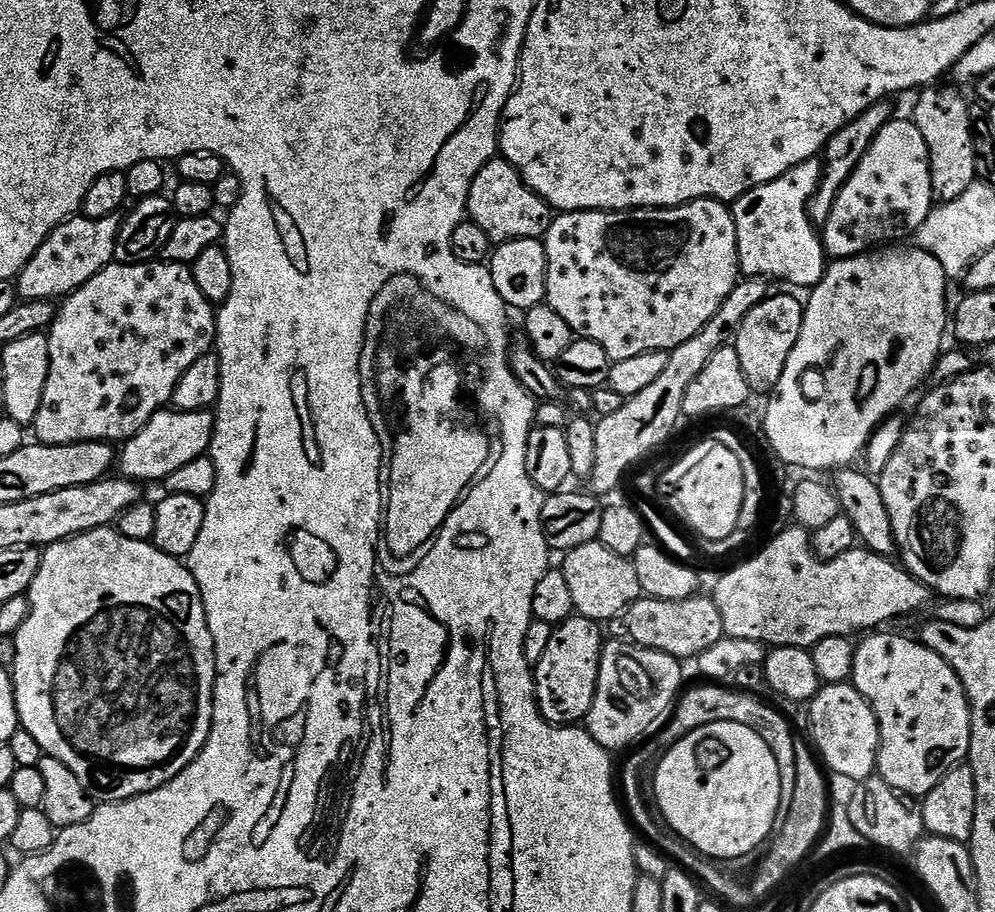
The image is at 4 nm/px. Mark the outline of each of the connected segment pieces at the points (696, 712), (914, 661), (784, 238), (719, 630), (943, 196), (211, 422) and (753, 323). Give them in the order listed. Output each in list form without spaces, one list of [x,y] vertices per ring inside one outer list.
[[[700,682],[697,688],[686,692],[674,704],[673,715],[677,719],[676,739],[678,741],[684,740],[686,734],[690,734],[702,726],[710,726],[714,722],[738,722],[742,726],[754,730],[754,734],[758,734],[758,738],[762,738],[762,742],[766,742],[766,746],[770,746],[770,754],[774,754],[774,762],[786,760],[786,758],[788,760],[796,758],[798,740],[797,737],[792,737],[792,728],[788,725],[787,718],[782,713],[775,712],[770,705],[763,704],[759,700],[761,698],[759,695],[741,692],[735,686],[725,686],[720,682]]]
[[[876,630],[871,634],[865,635],[864,641],[856,644],[856,653],[854,654],[854,670],[850,683],[857,688],[862,694],[862,698],[866,698],[870,702],[870,706],[874,710],[874,714],[878,718],[878,730],[880,731],[880,753],[876,759],[876,767],[878,774],[895,792],[903,794],[905,797],[923,798],[926,794],[930,794],[930,790],[934,790],[934,786],[938,786],[938,782],[942,782],[942,778],[952,768],[958,764],[965,763],[970,750],[970,738],[972,737],[972,711],[968,705],[968,696],[964,693],[962,682],[958,678],[958,674],[954,674],[954,670],[949,664],[938,654],[934,654],[934,650],[930,650],[926,645],[921,644],[919,639],[908,636],[895,636],[892,632],[884,632],[888,630]]]
[[[819,159],[807,160],[798,166],[794,166],[790,170],[786,170],[786,174],[782,174],[778,178],[774,178],[774,182],[766,182],[762,186],[758,186],[754,190],[750,190],[746,194],[739,196],[731,205],[732,217],[734,218],[734,230],[738,238],[738,262],[740,263],[741,273],[748,278],[767,278],[769,281],[785,280],[788,284],[797,284],[803,290],[811,290],[815,288],[816,283],[824,276],[826,267],[826,253],[824,250],[824,242],[821,233],[818,231],[817,225],[810,222],[808,217],[808,199],[814,194],[814,190],[820,181],[820,170],[822,164]]]
[[[697,594],[678,602],[638,599],[625,612],[607,621],[607,635],[611,639],[621,640],[627,644],[637,644],[646,650],[658,650],[662,654],[670,654],[681,662],[695,661],[696,657],[710,650],[714,642],[725,637],[722,614],[718,614],[715,599],[711,595],[704,595]]]
[[[928,86],[919,93],[916,109],[910,113],[911,119],[922,130],[926,146],[930,150],[930,170],[932,171],[932,194],[939,203],[954,202],[958,194],[966,194],[970,186],[977,183],[975,172],[975,138],[973,133],[974,114],[968,109],[961,89]]]
[[[161,410],[155,412],[146,422],[146,426],[135,429],[132,436],[118,452],[119,475],[137,482],[156,480],[162,482],[174,470],[186,466],[186,462],[194,462],[194,458],[209,455],[212,446],[212,435],[216,425],[215,415],[211,411],[177,412]]]
[[[776,294],[769,295],[746,314],[742,326],[734,334],[734,347],[738,360],[742,362],[742,374],[746,374],[749,393],[771,394],[778,386],[778,378],[782,378],[782,370],[786,370],[786,358],[790,358],[790,350],[794,350],[794,342],[798,342],[803,317],[804,304],[801,301]]]

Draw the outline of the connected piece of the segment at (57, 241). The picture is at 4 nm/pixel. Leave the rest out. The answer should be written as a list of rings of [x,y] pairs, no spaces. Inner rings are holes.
[[[77,214],[70,220],[59,224],[38,246],[34,258],[26,262],[26,266],[16,277],[16,288],[20,291],[20,300],[50,300],[56,296],[67,298],[76,289],[81,288],[94,274],[98,274],[113,263],[116,254],[116,239],[120,233],[119,215],[106,218],[90,218]]]

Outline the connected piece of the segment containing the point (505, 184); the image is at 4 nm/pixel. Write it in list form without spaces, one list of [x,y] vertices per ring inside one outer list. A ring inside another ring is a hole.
[[[494,158],[478,170],[470,186],[467,219],[473,220],[499,246],[511,240],[538,240],[550,230],[554,219],[553,209],[518,174],[509,160]]]

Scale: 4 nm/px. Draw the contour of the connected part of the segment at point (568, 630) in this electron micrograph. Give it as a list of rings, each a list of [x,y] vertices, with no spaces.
[[[579,614],[553,627],[546,654],[542,654],[542,658],[534,665],[536,706],[549,724],[576,726],[587,721],[598,686],[600,653],[604,651],[605,643],[601,625]]]

